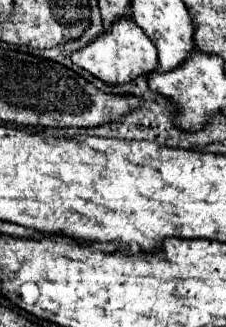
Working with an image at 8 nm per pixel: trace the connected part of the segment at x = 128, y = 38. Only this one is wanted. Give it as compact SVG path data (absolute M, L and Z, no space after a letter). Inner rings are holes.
M120 19L112 25L112 31L102 33L88 47L72 53L72 63L104 81L106 85L130 83L140 75L150 75L158 67L158 55L154 43L144 35L144 31L132 19Z

